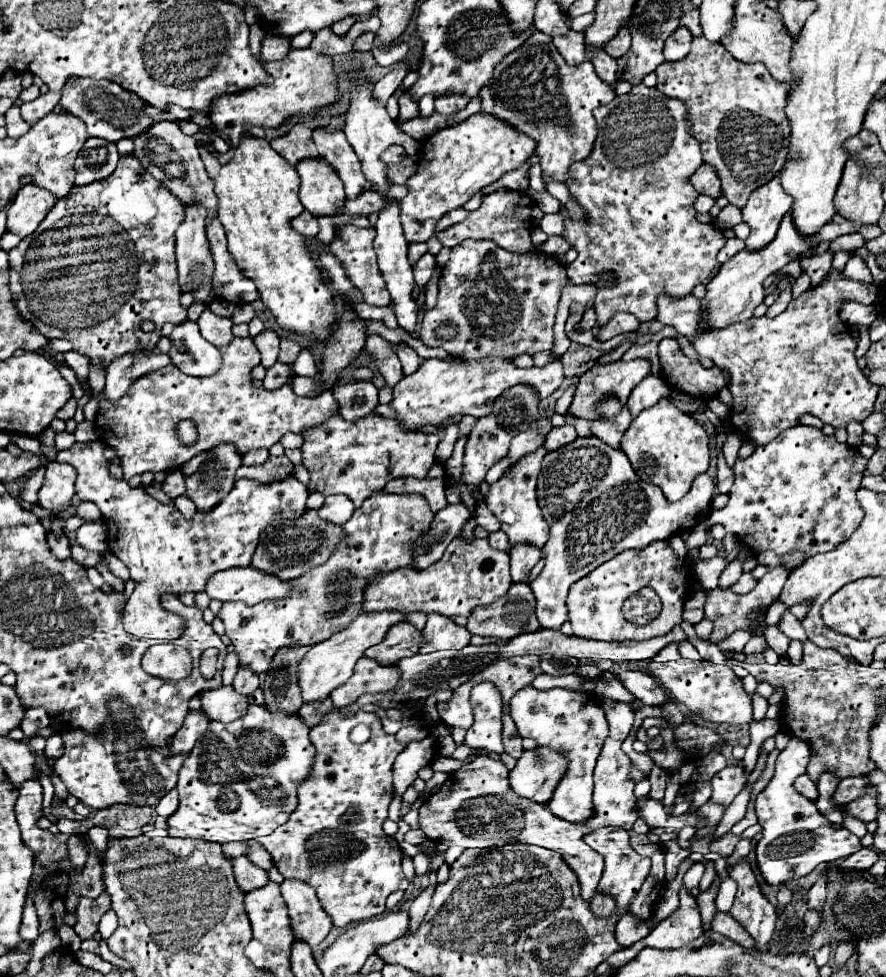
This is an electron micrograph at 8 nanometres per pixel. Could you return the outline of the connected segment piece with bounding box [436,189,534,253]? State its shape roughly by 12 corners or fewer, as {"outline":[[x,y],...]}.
{"outline":[[498,189],[462,223],[438,231],[444,247],[492,239],[514,253],[532,249],[532,205]]}

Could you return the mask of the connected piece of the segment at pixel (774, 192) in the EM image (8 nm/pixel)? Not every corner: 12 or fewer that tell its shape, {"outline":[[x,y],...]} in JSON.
{"outline":[[780,175],[750,193],[742,221],[748,249],[774,239],[790,195]]}

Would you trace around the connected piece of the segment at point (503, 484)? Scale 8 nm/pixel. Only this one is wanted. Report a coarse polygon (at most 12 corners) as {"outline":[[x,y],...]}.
{"outline":[[546,453],[518,459],[490,485],[484,501],[510,545],[548,539],[536,501]]}

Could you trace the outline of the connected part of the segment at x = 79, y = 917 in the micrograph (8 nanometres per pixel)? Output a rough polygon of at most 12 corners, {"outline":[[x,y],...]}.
{"outline":[[108,895],[82,897],[76,907],[74,931],[90,939],[110,909]]}

